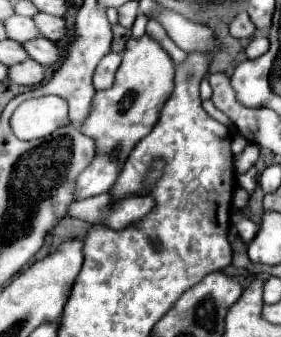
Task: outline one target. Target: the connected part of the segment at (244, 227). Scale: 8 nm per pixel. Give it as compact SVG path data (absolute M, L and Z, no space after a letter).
M233 211L231 221L233 221L233 225L237 227L239 237L243 239L243 243L245 243L245 245L249 245L249 243L255 239L255 235L257 235L259 225L255 225L251 219L245 219L245 217L243 217L239 211Z

